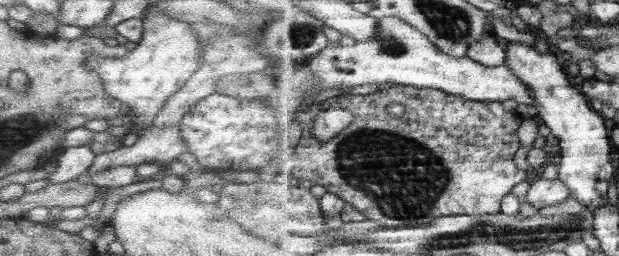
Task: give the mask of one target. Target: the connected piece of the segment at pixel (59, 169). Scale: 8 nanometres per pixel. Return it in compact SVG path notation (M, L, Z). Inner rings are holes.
M88 145L64 148L59 153L53 174L47 177L47 185L65 183L81 176L93 162L94 153Z

